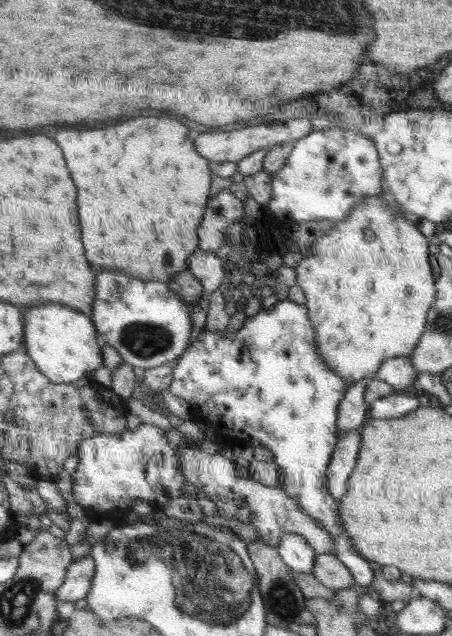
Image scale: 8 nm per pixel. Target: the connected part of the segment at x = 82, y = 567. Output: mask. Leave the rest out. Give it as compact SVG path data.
M91 554L81 556L67 567L64 582L57 589L55 597L57 607L61 601L75 601L83 603L91 587L91 580L95 571L94 559Z

